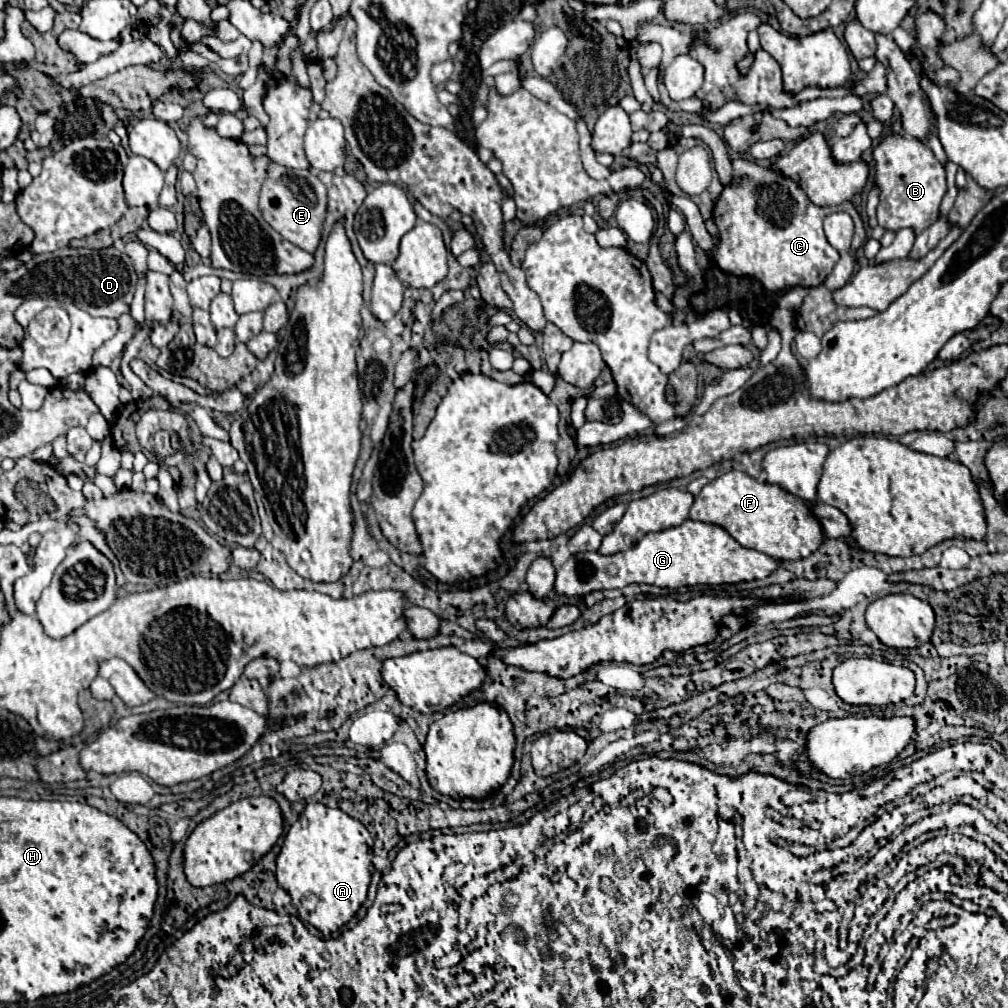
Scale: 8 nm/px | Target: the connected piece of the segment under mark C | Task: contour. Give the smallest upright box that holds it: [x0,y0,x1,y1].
[714,158,866,290]

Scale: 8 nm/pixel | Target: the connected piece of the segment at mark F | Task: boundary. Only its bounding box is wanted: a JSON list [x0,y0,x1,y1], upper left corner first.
[690,470,824,560]

